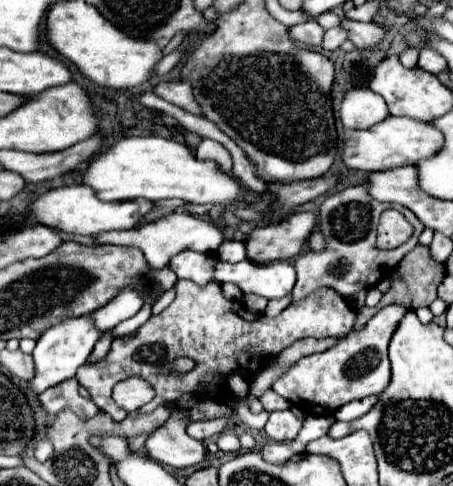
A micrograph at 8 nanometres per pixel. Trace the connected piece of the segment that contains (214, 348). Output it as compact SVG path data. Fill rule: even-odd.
M178 279L175 284L175 300L159 314L151 316L147 324L143 324L135 334L113 340L111 354L107 362L97 362L95 366L83 364L77 370L81 386L85 386L91 394L91 400L97 404L101 412L107 412L115 422L127 418L127 412L117 408L111 398L111 390L117 382L129 376L141 376L155 388L155 402L143 406L139 412L149 414L161 404L173 404L183 394L203 394L209 400L227 402L231 398L229 390L225 390L227 376L239 374L245 380L253 376L255 370L263 366L271 356L279 356L285 348L289 348L299 338L287 338L297 334L315 334L315 336L343 336L349 334L357 318L357 310L349 306L349 300L343 298L333 288L321 288L319 292L311 292L301 298L293 306L285 308L277 316L265 316L249 312L237 300L225 300L221 285L211 282L205 286L195 286L193 282ZM189 356L197 360L197 370L191 370L187 378L155 378L155 370L165 366L167 362ZM257 358L257 364L253 364ZM213 360L213 362L207 362Z

